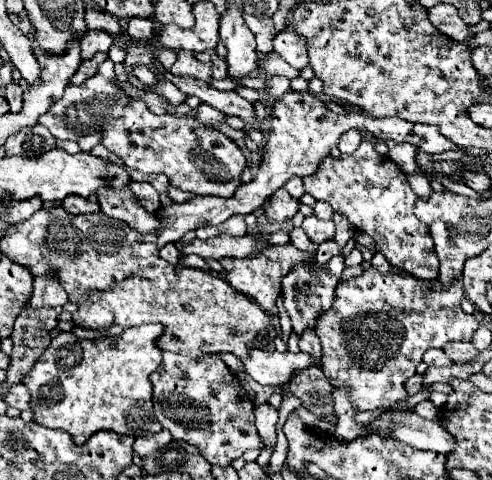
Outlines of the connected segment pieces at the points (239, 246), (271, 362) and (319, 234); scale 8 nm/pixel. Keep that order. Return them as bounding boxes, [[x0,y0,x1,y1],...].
[[179,236,257,260],[241,348,311,386],[303,214,335,244]]

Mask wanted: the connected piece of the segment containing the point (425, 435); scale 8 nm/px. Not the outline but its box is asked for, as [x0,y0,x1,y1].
[371,412,455,456]

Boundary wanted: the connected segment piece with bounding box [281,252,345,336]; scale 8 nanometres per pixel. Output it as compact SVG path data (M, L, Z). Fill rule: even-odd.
M339 252L337 256L333 256L327 264L317 266L317 268L309 268L303 264L297 264L283 280L281 280L281 296L283 296L283 306L287 310L287 314L291 316L293 322L293 332L297 336L303 334L303 330L307 328L315 328L317 318L327 312L327 308L331 308L333 300L335 300L335 288L341 280L341 272L343 272L345 264L343 264L343 252Z

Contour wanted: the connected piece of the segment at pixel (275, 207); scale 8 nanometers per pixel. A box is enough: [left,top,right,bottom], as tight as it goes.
[265,188,299,224]

